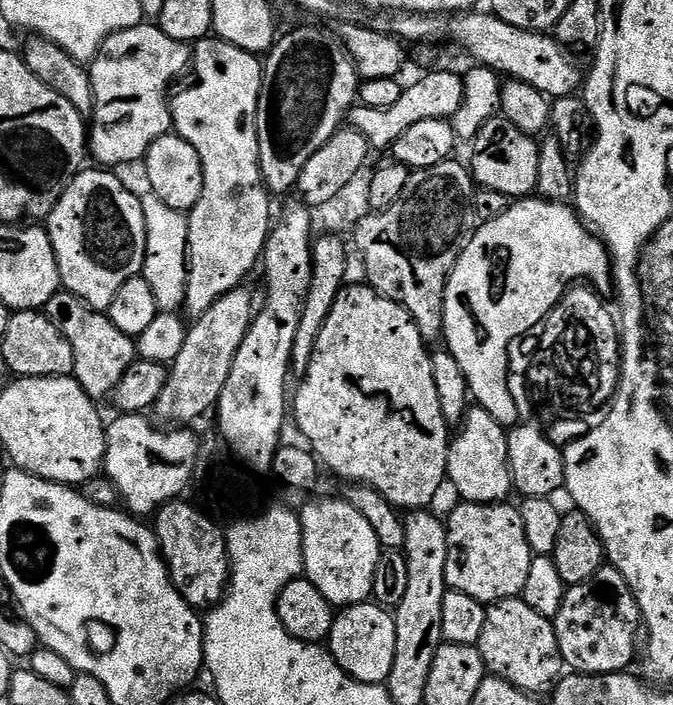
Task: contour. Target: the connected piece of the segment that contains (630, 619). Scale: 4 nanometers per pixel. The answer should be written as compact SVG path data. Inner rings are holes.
M605 566L600 569L594 578L590 578L586 584L573 584L565 591L564 601L558 610L554 621L556 637L558 638L558 650L562 654L565 665L573 673L585 676L605 676L615 672L623 672L631 669L632 659L636 656L636 639L642 636L642 617L640 607L629 592L626 578L617 568Z

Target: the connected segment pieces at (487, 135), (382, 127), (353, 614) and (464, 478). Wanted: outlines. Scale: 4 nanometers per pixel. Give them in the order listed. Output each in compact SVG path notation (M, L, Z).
M503 118L486 122L471 148L470 171L473 181L480 188L498 190L498 194L506 194L509 198L528 198L536 192L540 146L533 137L518 130L514 122Z
M458 71L456 72L432 72L429 76L424 76L421 80L416 80L411 85L405 87L402 98L398 98L398 103L389 106L386 110L370 110L363 106L353 107L350 113L351 127L357 128L366 138L369 149L384 148L391 149L392 143L410 126L415 126L417 122L427 120L447 120L456 115L462 106L464 97L464 78Z
M375 602L354 604L333 619L332 633L326 644L347 676L363 684L384 684L394 666L396 617L389 609Z
M479 406L469 407L468 413L464 415L464 423L459 425L458 431L460 432L451 437L450 447L448 450L448 475L446 477L449 485L453 484L456 487L456 492L460 495L459 499L465 504L502 504L509 499L508 495L513 495L514 485L512 483L512 471L510 470L510 454L508 453L508 432L505 425L500 424L494 418L494 414L490 414L485 408Z

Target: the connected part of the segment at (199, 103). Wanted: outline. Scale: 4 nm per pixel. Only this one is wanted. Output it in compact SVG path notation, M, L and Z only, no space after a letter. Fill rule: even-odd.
M209 38L206 40L197 40L191 49L192 63L190 65L191 75L196 75L196 81L189 88L184 88L180 93L173 95L170 100L172 109L172 122L174 125L175 135L181 136L186 142L190 142L190 146L194 146L194 150L198 150L198 158L202 162L202 174L204 175L204 185L202 186L202 198L198 198L198 202L193 206L192 211L187 213L188 218L188 281L186 282L186 298L184 299L183 311L189 312L191 319L196 321L201 319L204 314L220 298L226 294L230 294L234 289L241 287L245 283L244 280L252 272L252 267L261 263L264 255L264 243L268 241L270 225L273 223L272 204L268 187L262 183L260 178L260 155L258 154L258 126L256 119L258 118L258 102L260 101L260 91L264 85L264 66L261 57L255 52L247 52L238 46L234 46L230 42L219 38Z

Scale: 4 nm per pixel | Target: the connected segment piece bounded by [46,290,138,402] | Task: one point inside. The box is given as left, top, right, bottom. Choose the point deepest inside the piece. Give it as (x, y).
(102, 353)

